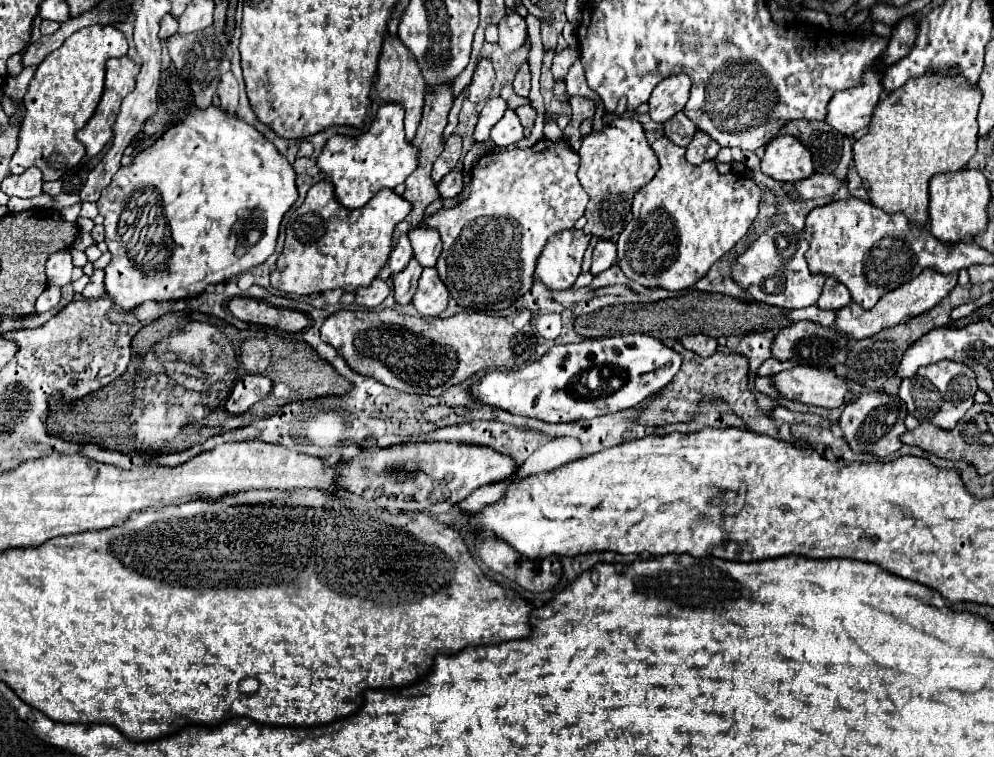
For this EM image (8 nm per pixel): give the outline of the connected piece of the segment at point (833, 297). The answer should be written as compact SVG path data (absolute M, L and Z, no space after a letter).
M828 277L826 279L826 285L824 285L824 293L820 295L820 301L816 303L820 309L828 309L828 311L836 311L836 309L842 309L846 305L852 303L852 297L850 297L850 291L834 277Z

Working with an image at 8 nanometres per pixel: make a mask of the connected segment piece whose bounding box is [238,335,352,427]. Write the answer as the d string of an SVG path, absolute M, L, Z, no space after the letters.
M280 335L268 337L268 343L272 349L272 361L266 373L274 383L272 391L262 401L254 403L246 413L238 415L238 427L252 425L258 419L266 419L286 403L306 401L306 399L316 399L316 397L326 397L326 395L344 395L352 389L352 385L344 377L340 377L326 361L322 361L308 343L296 341L290 337L280 337Z

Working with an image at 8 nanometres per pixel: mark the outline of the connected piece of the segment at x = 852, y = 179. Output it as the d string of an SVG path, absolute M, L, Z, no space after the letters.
M850 165L850 169L848 169L846 181L848 181L848 189L850 189L852 197L858 197L858 199L868 199L866 189L862 187L862 181L860 181L860 177L858 177L858 173L856 173L856 169L854 169L852 165Z

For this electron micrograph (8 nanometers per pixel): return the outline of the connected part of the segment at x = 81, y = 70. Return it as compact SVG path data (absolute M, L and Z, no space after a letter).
M98 23L76 31L60 49L52 51L50 57L38 65L24 97L26 115L20 127L18 149L10 159L12 175L38 167L44 181L56 181L86 155L84 145L76 139L76 131L86 125L102 97L106 61L112 57L124 57L126 51L128 43L124 33L114 25Z

